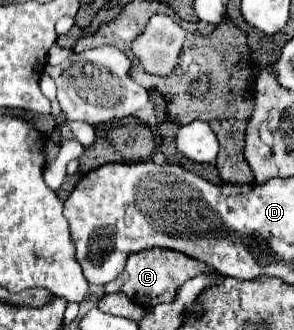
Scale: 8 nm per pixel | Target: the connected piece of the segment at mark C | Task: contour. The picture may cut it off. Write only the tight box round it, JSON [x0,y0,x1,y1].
[105,249,207,309]

